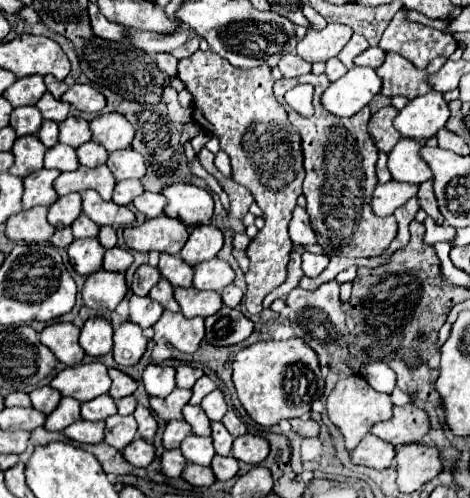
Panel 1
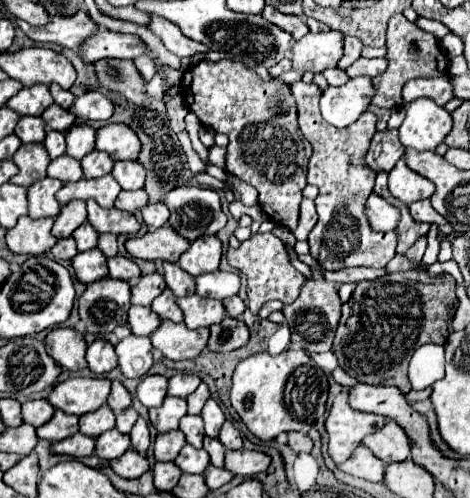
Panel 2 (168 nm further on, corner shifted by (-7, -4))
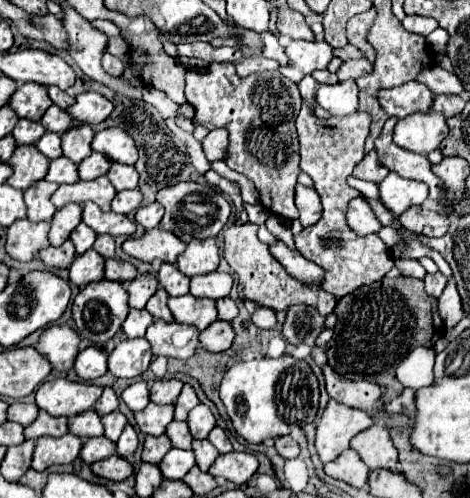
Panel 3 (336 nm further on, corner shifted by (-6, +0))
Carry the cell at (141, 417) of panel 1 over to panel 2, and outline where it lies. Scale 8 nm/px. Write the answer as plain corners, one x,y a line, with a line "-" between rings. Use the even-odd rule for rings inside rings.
141,417
137,419
137,423
133,425
133,429
131,429
129,437
131,437
131,449
133,449
133,451
137,451
139,455
145,455
145,451
147,451
149,443
151,443
149,427
147,427
145,419
141,419

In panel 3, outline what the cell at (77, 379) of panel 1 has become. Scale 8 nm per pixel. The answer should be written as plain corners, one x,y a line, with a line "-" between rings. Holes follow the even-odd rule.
54,379
40,385
36,391
36,405
48,413
54,413
54,417
72,417
92,409
102,391
104,387
92,383

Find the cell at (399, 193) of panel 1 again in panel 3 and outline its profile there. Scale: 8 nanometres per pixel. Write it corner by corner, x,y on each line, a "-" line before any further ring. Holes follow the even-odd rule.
356,197
350,201
348,207
348,225
358,233
358,235
370,235
378,233
382,229
378,217
374,215
370,203
364,197

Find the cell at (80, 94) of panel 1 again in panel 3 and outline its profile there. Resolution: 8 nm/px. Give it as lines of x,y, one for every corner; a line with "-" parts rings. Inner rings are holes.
82,93
76,97
76,103
68,109
68,113
82,123
100,123
112,113
112,101
98,93

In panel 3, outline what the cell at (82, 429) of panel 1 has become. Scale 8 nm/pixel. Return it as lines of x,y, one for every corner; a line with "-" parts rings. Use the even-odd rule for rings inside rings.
66,433
62,437
42,437
36,441
32,467
42,471
52,463
72,463
82,451
82,439

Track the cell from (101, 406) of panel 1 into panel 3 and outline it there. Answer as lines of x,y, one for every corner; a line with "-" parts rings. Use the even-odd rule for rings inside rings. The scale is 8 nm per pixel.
94,409
74,415
68,419
68,429
70,433
78,435
80,439
90,439
90,437
98,437
102,435
102,419
98,413
94,413

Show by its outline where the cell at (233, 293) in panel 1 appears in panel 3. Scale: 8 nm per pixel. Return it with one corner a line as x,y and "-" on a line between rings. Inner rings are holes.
230,297
218,299
216,307
218,307
218,319
222,319
222,321
232,321
238,317
238,307
236,307
234,299
230,299

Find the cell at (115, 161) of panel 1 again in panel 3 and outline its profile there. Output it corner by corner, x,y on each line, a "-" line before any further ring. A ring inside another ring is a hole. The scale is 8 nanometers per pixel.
114,161
110,171
108,171
108,179
116,187
116,191
136,189
138,187
138,173
136,173
136,169
132,165
122,165
122,163

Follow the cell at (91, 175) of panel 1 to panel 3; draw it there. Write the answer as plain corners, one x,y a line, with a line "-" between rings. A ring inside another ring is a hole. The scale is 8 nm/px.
98,177
92,181
78,181
74,185
60,185
52,195
52,203
56,207
64,207
66,203
86,203
94,201
102,211
110,211
110,201
114,199
116,189
110,185
108,177

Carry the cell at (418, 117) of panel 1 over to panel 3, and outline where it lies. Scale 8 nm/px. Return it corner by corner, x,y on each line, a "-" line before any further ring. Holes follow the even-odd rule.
434,111
412,113
410,117
400,119
394,127
394,143
420,155
428,155
430,151
434,151
446,135
446,117

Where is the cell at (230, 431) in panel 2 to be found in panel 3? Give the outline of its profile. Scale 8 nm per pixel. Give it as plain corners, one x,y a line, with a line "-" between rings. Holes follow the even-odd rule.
214,427
208,435
208,441
220,451
220,453
230,453
232,451
232,443
230,443
230,437
228,433
222,429
222,427

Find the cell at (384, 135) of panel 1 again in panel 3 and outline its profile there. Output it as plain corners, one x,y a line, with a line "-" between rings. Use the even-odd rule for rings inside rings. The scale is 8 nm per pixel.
374,149
370,153
364,155
364,159
354,167
354,177
358,179
366,179
366,181
374,181
380,183
390,171
384,165
378,165
378,153
374,153

